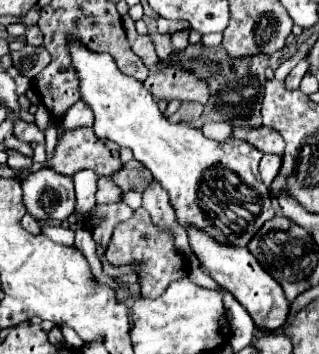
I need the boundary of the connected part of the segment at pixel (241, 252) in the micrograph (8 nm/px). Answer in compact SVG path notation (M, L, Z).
M188 226L186 232L188 232L190 248L196 254L196 258L200 260L200 266L248 310L248 314L252 316L252 320L258 328L274 330L284 324L290 302L286 300L282 286L258 264L258 260L248 252L248 248L220 244L200 228Z

